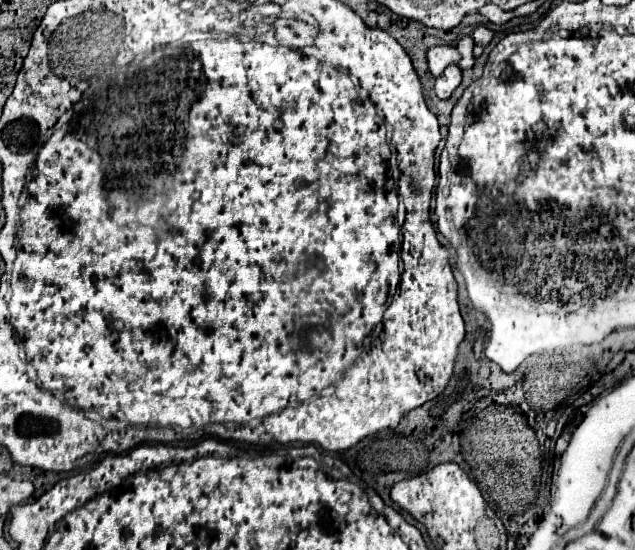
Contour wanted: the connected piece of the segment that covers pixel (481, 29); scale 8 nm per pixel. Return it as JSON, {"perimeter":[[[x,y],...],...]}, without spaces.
{"perimeter":[[[478,26],[478,28],[472,32],[472,38],[476,40],[476,50],[474,50],[474,54],[476,54],[476,56],[482,56],[484,48],[486,48],[486,46],[492,42],[492,38],[494,38],[494,32],[488,30],[486,26]]]}

